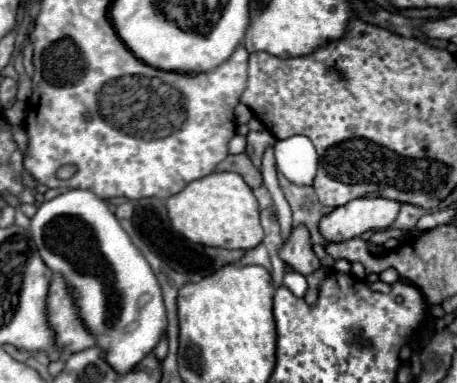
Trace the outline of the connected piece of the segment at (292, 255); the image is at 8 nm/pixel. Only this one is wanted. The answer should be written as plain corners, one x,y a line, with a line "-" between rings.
298,226
292,230
288,242
280,248
280,258
286,264
290,264
294,272
302,276
308,276
320,268
320,262
314,256
308,240
308,230
304,226

